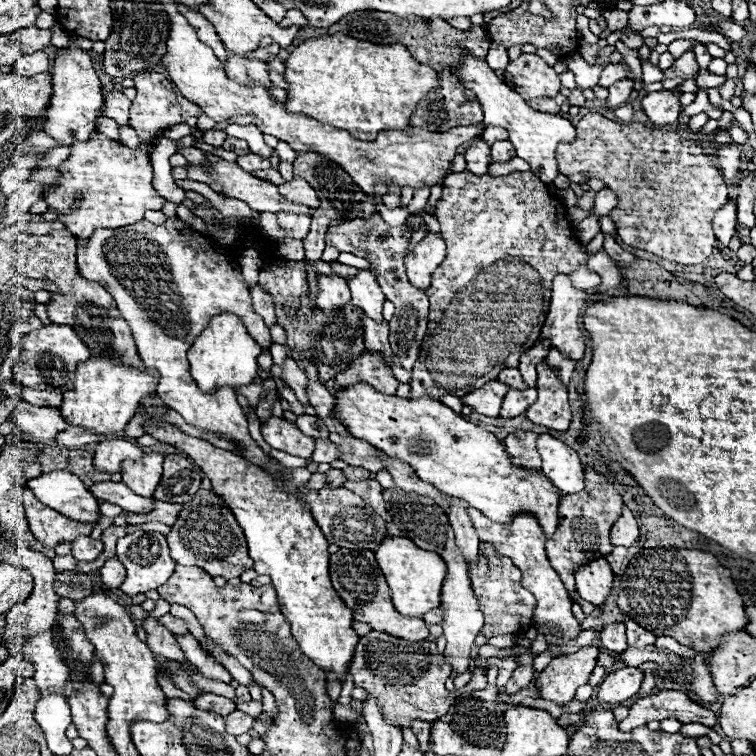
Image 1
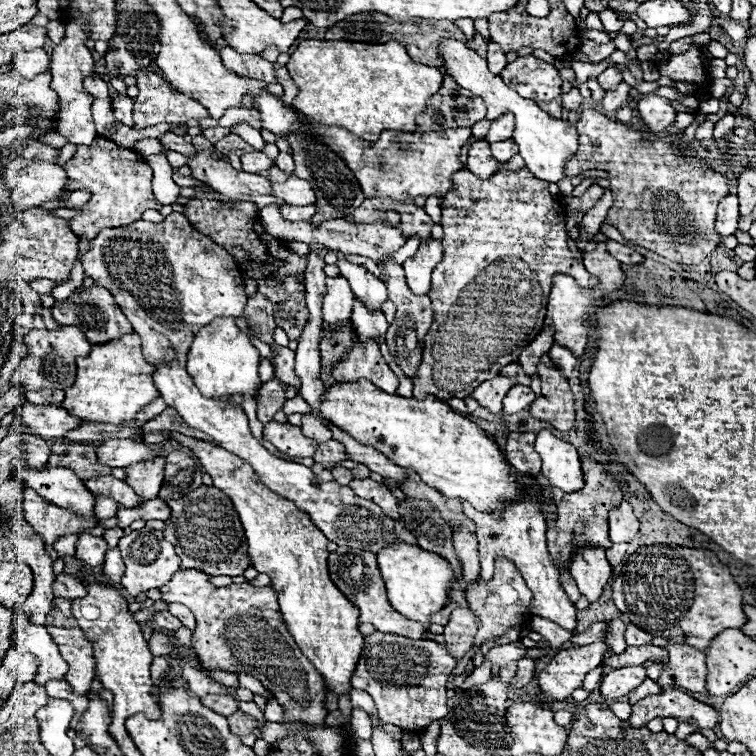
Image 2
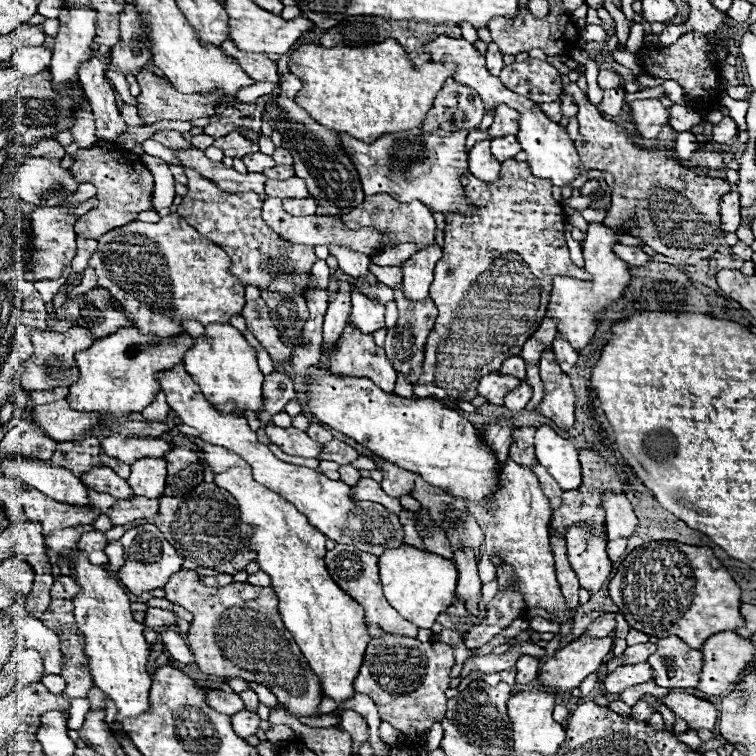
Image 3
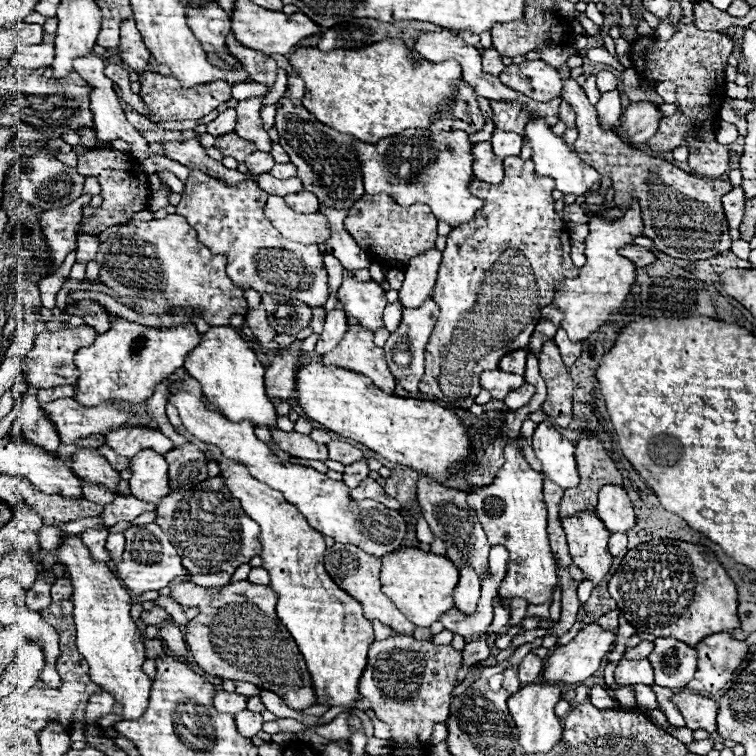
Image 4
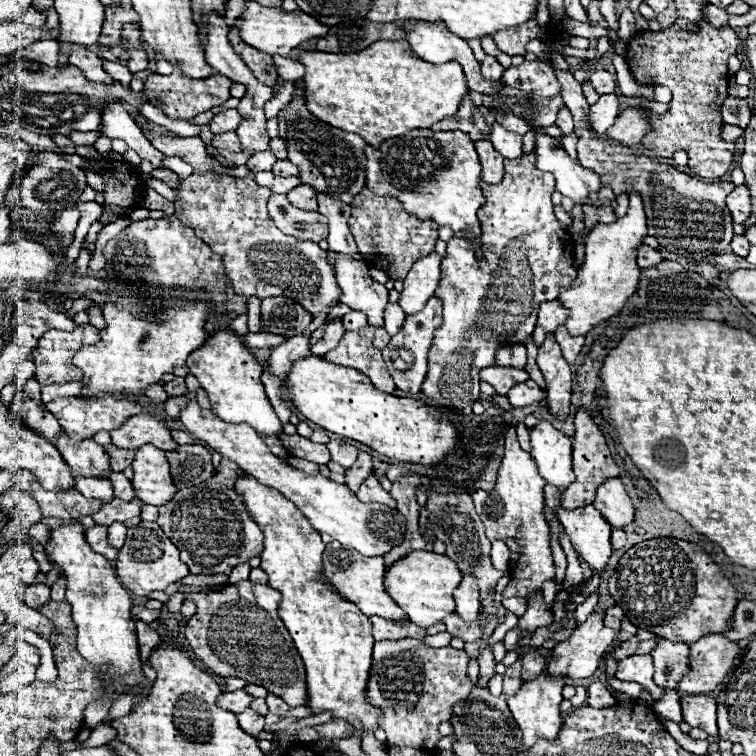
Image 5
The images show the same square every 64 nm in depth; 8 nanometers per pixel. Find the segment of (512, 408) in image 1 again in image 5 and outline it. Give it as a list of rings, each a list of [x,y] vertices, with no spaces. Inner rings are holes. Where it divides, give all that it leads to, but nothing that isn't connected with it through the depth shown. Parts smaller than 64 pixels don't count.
[[[522,382],[522,384],[516,384],[508,394],[506,394],[508,402],[514,406],[514,408],[524,408],[524,406],[530,406],[534,402],[540,402],[540,406],[544,406],[544,392],[532,382]]]

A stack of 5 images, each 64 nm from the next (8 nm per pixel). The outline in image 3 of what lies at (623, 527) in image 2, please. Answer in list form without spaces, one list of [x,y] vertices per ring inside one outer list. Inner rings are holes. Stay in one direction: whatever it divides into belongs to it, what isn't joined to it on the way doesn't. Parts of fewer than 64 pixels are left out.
[[[604,494],[604,510],[606,510],[606,530],[608,530],[608,540],[618,540],[618,538],[630,538],[636,530],[638,518],[632,510],[632,504],[624,494]]]

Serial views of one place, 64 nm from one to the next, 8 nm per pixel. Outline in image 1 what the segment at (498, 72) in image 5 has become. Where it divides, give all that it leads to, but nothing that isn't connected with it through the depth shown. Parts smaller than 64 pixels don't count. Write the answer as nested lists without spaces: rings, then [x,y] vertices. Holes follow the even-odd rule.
[[[492,42],[490,44],[490,50],[488,50],[488,56],[486,56],[486,62],[492,70],[498,70],[498,68],[506,68],[506,64],[510,62],[508,60],[508,50],[502,46],[502,44],[496,44]]]

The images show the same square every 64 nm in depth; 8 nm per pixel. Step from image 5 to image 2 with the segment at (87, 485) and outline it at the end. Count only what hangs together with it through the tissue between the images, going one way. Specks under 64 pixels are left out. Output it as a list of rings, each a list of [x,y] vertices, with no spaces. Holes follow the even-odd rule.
[[[96,496],[96,508],[94,508],[94,512],[96,512],[96,518],[98,520],[112,518],[116,514],[116,510],[118,510],[118,504],[112,498],[104,498],[104,496],[98,498]]]

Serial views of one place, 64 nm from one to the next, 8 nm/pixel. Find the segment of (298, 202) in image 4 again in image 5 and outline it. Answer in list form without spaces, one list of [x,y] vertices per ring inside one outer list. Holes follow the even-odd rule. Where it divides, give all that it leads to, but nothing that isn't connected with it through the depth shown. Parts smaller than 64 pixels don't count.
[[[300,184],[298,188],[294,188],[292,192],[286,194],[290,204],[300,208],[300,210],[308,210],[308,212],[314,212],[318,210],[318,202],[316,202],[316,190],[308,188],[306,184]]]

